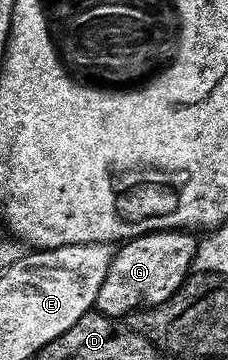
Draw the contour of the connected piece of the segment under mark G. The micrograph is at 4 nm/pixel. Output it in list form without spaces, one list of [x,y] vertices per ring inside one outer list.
[[[161,232],[159,234],[147,234],[144,238],[134,238],[130,242],[123,243],[115,251],[112,259],[112,267],[106,276],[106,284],[98,295],[96,310],[108,318],[127,319],[145,308],[163,306],[169,302],[188,281],[197,261],[198,246],[192,243],[193,235],[188,232]]]

